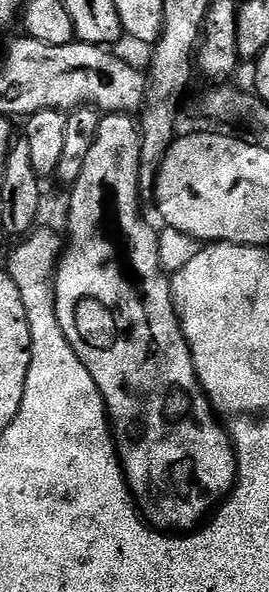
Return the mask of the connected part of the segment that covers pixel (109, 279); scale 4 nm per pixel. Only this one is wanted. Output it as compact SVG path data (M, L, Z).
M107 113L99 120L97 135L93 141L93 149L89 149L89 157L85 157L85 169L81 169L81 177L70 188L71 204L67 207L67 231L65 230L65 246L61 252L59 266L55 273L53 290L57 321L69 341L69 345L77 353L77 357L89 369L93 381L97 381L97 389L107 406L107 417L111 425L111 433L115 437L115 452L119 455L119 464L123 467L123 476L127 478L127 488L131 490L136 507L139 508L144 520L156 529L167 533L183 533L196 525L202 524L205 517L212 514L213 508L224 497L231 494L235 485L235 449L231 445L231 436L223 426L220 418L207 400L203 386L193 365L193 357L189 345L183 337L179 318L175 313L175 302L171 300L171 281L163 270L158 259L158 241L156 228L151 228L143 220L139 212L139 128L136 120L127 113Z

